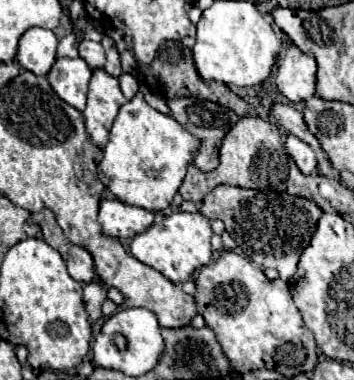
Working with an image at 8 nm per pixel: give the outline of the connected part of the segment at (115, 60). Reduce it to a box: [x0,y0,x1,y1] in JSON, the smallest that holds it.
[102,35,122,77]

